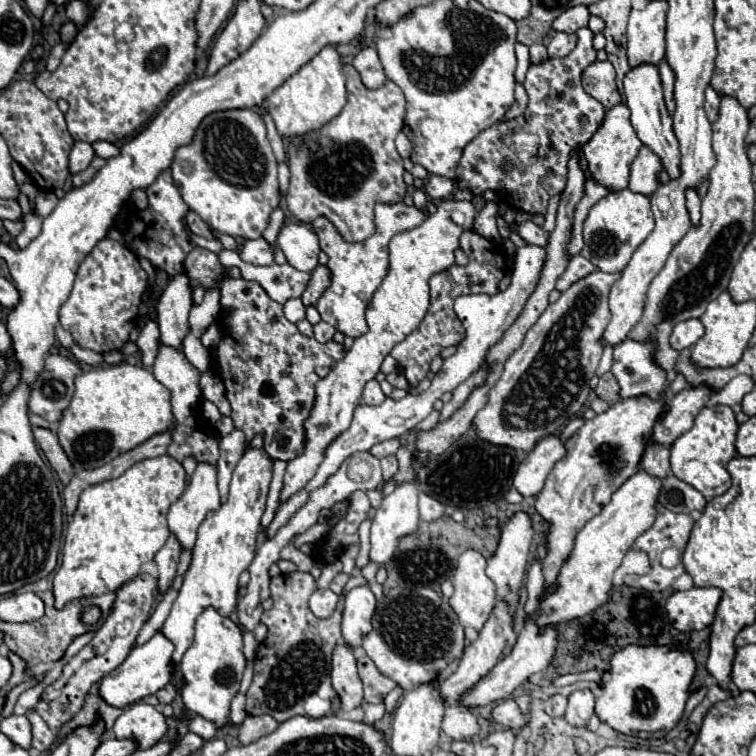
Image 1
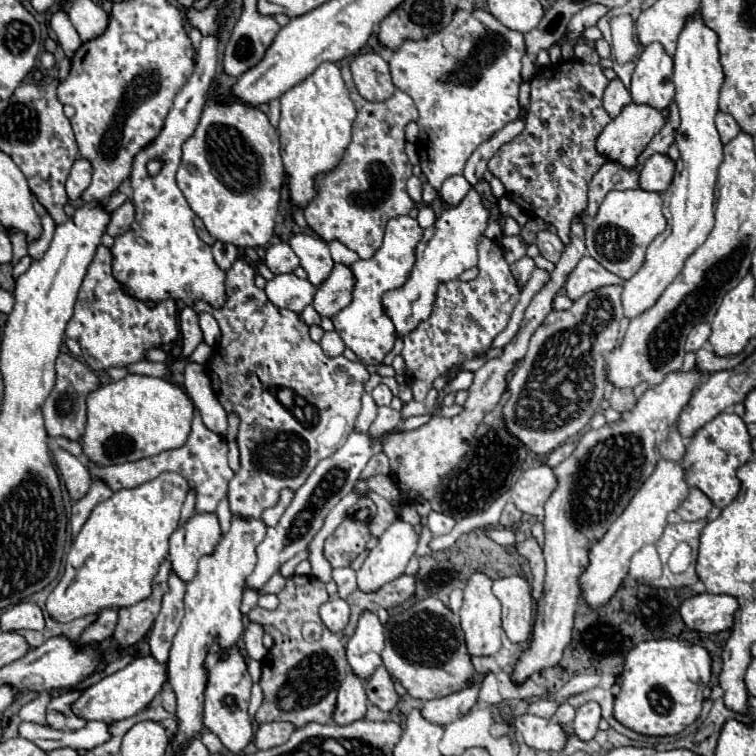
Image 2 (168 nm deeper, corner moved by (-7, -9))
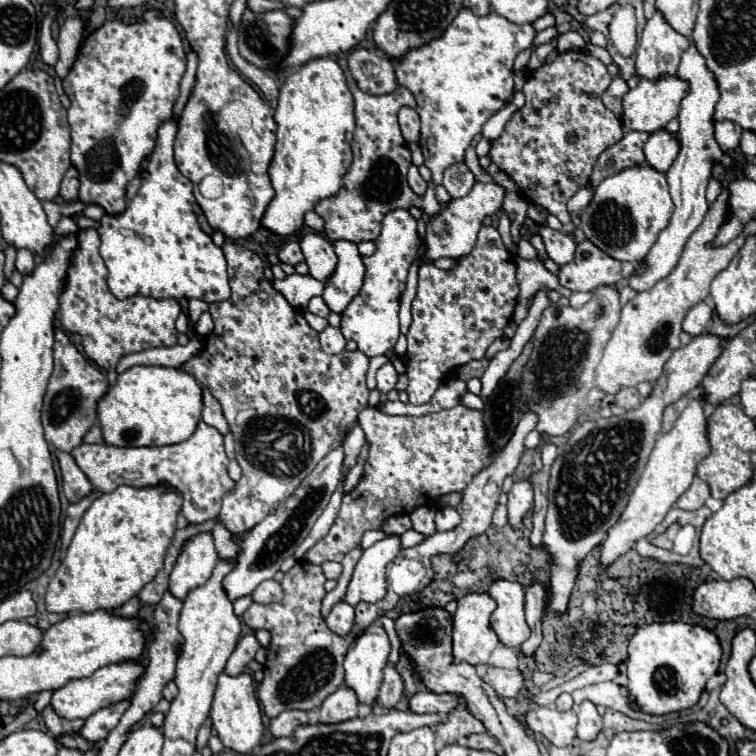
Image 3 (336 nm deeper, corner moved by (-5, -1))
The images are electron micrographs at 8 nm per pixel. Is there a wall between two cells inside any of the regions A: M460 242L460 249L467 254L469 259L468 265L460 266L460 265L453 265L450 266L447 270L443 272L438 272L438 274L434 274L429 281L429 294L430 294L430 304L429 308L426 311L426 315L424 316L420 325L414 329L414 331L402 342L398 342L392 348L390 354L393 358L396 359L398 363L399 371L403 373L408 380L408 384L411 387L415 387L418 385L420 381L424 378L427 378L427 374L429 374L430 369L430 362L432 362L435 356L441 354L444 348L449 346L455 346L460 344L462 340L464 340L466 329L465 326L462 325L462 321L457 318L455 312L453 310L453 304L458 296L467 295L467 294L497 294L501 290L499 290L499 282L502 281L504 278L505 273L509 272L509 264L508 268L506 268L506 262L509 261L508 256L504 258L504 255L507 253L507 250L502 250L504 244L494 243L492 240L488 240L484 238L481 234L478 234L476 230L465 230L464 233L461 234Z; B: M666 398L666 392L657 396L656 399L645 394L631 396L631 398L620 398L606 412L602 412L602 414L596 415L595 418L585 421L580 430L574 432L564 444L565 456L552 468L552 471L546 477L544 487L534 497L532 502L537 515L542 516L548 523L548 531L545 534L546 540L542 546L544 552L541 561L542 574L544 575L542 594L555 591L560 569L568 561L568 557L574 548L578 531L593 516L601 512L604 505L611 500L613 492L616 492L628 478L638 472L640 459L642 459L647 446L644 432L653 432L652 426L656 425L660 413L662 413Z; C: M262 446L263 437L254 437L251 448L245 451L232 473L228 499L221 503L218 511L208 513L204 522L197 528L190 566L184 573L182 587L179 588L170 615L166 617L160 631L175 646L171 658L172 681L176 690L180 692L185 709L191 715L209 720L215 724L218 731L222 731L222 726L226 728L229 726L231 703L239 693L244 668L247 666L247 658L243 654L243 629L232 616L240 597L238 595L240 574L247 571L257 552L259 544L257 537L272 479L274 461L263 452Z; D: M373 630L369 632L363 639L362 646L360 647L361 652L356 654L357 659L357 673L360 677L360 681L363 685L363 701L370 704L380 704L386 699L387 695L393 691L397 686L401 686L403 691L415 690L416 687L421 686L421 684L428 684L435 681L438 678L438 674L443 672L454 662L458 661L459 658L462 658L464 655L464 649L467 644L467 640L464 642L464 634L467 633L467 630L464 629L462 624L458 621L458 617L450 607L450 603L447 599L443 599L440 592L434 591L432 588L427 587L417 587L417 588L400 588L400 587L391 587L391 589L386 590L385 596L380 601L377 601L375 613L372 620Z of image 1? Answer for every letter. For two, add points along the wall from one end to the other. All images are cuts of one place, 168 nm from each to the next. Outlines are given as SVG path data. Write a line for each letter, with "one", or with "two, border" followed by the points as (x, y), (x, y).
A: one
B: one
C: two, border (231, 617), (208, 607), (195, 620), (193, 637), (179, 663), (184, 680), (181, 691)
D: two, border (361, 652), (364, 652), (382, 673), (390, 677), (397, 684)

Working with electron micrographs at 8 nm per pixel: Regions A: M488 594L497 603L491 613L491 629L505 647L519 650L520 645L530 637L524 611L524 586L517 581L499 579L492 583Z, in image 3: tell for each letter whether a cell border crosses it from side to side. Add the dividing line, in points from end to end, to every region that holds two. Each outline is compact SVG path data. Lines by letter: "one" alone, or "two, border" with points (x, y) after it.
A: one

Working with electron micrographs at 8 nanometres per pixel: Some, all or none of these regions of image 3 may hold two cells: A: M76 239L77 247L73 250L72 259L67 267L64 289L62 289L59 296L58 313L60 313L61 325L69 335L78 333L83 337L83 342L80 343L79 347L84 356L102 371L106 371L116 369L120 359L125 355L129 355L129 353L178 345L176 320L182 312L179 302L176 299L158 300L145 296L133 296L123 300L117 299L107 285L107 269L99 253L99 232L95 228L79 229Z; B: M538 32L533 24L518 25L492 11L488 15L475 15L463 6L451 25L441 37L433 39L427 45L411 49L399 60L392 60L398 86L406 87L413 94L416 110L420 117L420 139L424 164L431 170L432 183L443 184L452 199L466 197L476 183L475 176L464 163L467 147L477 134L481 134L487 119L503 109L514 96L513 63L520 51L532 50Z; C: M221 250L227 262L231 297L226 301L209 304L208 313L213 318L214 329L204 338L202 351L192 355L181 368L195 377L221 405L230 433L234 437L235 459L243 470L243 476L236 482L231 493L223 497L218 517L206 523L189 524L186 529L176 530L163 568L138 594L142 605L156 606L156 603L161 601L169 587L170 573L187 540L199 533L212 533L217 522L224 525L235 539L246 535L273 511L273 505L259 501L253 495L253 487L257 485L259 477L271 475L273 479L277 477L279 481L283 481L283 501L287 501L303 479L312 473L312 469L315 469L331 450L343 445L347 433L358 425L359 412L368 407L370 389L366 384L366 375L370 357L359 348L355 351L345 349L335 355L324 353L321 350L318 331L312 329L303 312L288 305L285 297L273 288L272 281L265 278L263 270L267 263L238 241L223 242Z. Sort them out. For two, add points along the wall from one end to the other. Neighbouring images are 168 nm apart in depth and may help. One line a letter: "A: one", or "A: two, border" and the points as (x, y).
A: one
B: two, border (463, 162), (451, 164), (443, 172), (442, 183)
C: one

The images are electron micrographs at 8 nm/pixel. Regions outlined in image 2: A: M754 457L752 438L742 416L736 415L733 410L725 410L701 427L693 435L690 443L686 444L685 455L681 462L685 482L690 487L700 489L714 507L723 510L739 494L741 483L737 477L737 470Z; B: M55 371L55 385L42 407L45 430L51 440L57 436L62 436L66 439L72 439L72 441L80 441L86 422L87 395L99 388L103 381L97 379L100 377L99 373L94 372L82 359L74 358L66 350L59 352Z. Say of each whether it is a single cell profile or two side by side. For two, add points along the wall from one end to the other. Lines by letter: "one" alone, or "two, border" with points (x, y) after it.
A: one
B: one

